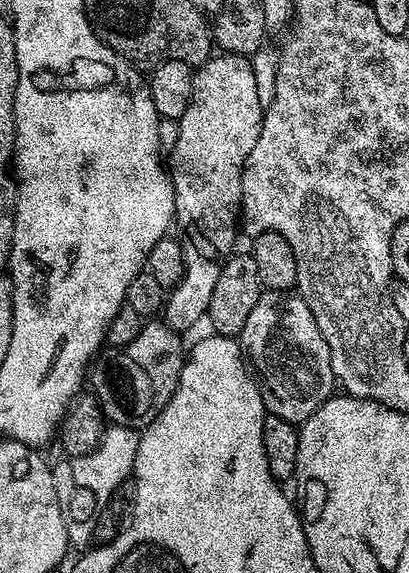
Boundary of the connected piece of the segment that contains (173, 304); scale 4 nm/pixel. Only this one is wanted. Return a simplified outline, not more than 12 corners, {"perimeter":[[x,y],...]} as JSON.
{"perimeter":[[249,57],[195,69],[170,163],[184,273],[162,309],[205,319],[264,109]]}

